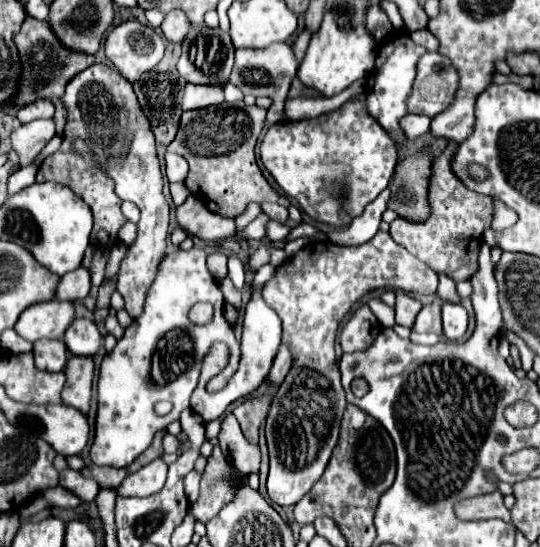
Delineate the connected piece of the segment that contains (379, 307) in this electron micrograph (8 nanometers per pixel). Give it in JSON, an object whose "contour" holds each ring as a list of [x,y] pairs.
{"contour":[[[369,299],[367,305],[375,313],[375,317],[381,321],[383,327],[393,327],[393,323],[395,323],[395,309],[393,307],[385,305],[381,299]]]}

